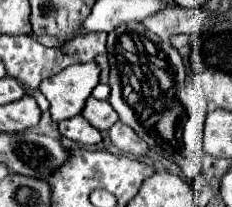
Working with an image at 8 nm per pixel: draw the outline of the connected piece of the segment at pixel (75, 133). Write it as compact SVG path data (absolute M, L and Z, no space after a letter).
M82 116L62 120L58 130L62 136L66 136L78 144L84 144L84 146L92 146L92 144L102 142L102 134L94 126L90 126Z

